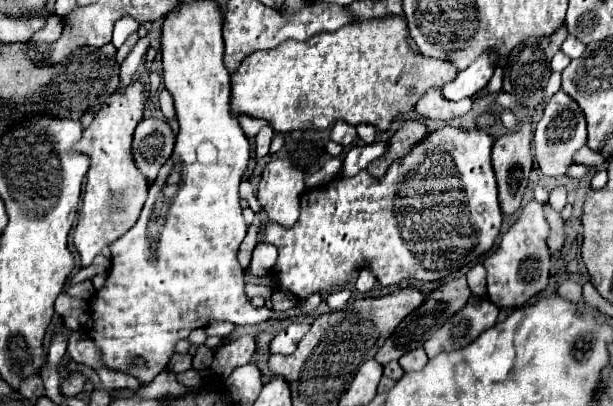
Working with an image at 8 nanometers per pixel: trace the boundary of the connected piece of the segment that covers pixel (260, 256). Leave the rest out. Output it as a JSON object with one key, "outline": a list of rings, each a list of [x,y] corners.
{"outline":[[[259,242],[253,250],[251,262],[249,262],[245,272],[255,276],[255,278],[267,276],[267,274],[271,274],[271,268],[275,268],[275,260],[277,260],[277,248],[273,244]]]}

